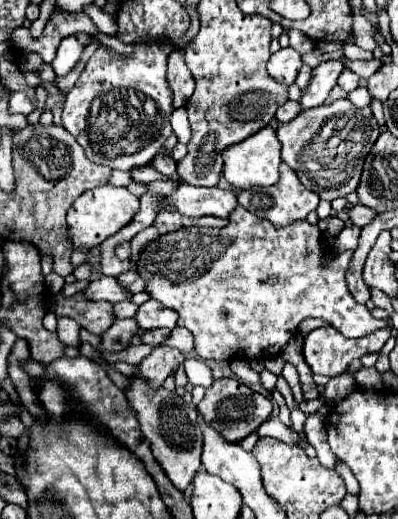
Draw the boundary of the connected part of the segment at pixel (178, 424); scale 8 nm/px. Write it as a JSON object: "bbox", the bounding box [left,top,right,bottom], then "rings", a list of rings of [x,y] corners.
{"bbox":[126,379,202,491],"rings":[[[140,379],[130,381],[130,389],[126,391],[126,397],[128,397],[132,409],[138,413],[140,429],[142,429],[144,437],[150,439],[156,461],[166,471],[166,475],[174,483],[174,487],[184,491],[200,469],[202,431],[198,425],[198,413],[194,409],[190,409],[182,401],[182,397],[178,397],[174,391],[168,391],[164,387],[154,389],[152,385],[146,385],[146,381],[140,381]]]}

